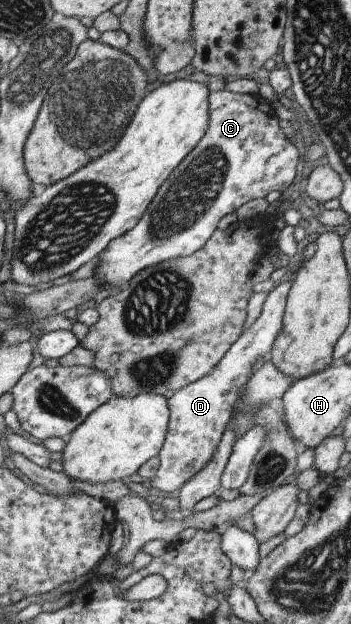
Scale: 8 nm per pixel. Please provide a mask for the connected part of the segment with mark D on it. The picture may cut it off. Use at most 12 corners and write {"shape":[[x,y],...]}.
{"shape":[[293,280],[212,372],[167,399],[150,487],[176,495],[210,461],[253,363],[283,331]]}

